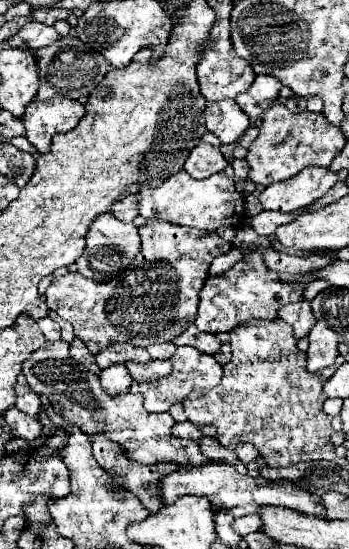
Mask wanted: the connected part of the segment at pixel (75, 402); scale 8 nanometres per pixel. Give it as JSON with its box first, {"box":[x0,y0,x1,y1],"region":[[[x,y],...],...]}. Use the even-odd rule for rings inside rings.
{"box":[23,340,209,468],"region":[[[63,340],[45,342],[39,350],[35,350],[31,358],[25,362],[23,374],[27,376],[27,382],[33,388],[33,392],[39,396],[47,396],[55,410],[67,422],[79,426],[85,434],[105,434],[107,440],[123,448],[129,460],[137,460],[141,464],[175,462],[181,468],[205,466],[209,462],[201,454],[199,442],[173,438],[171,434],[173,418],[167,412],[165,414],[147,412],[143,406],[143,398],[139,394],[123,394],[119,398],[107,396],[107,392],[103,392],[99,384],[99,378],[69,356],[69,344]]]}

